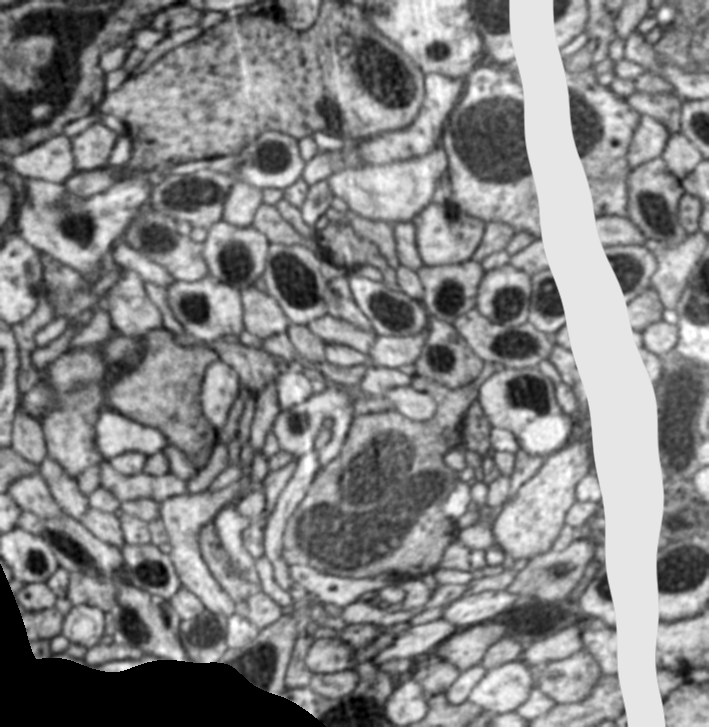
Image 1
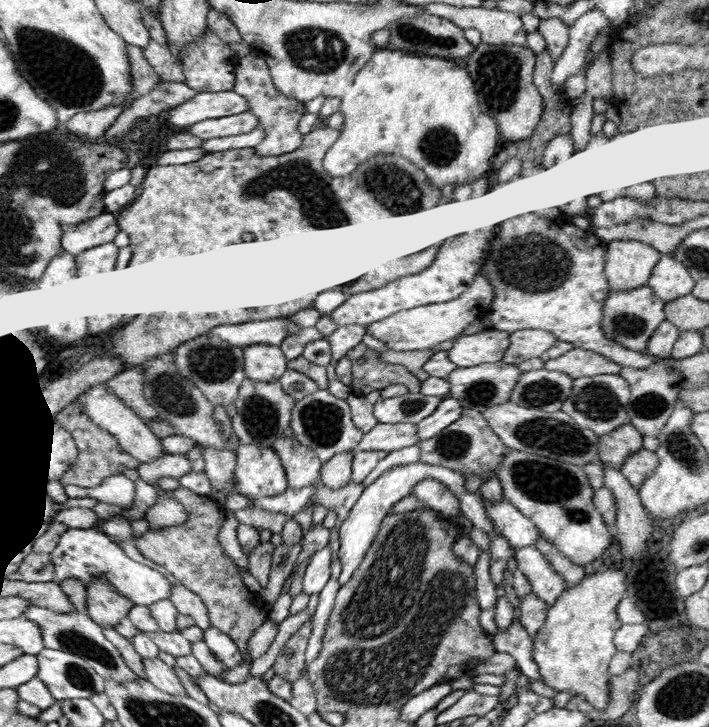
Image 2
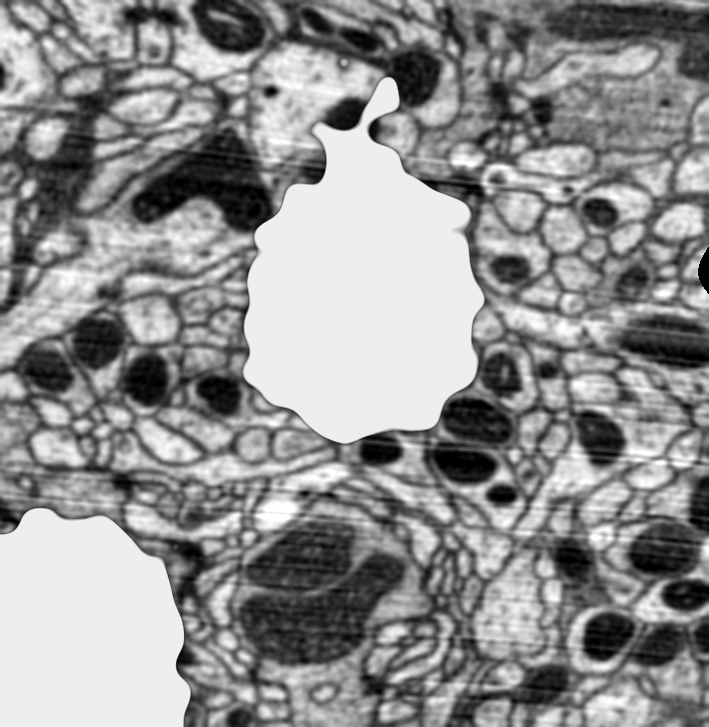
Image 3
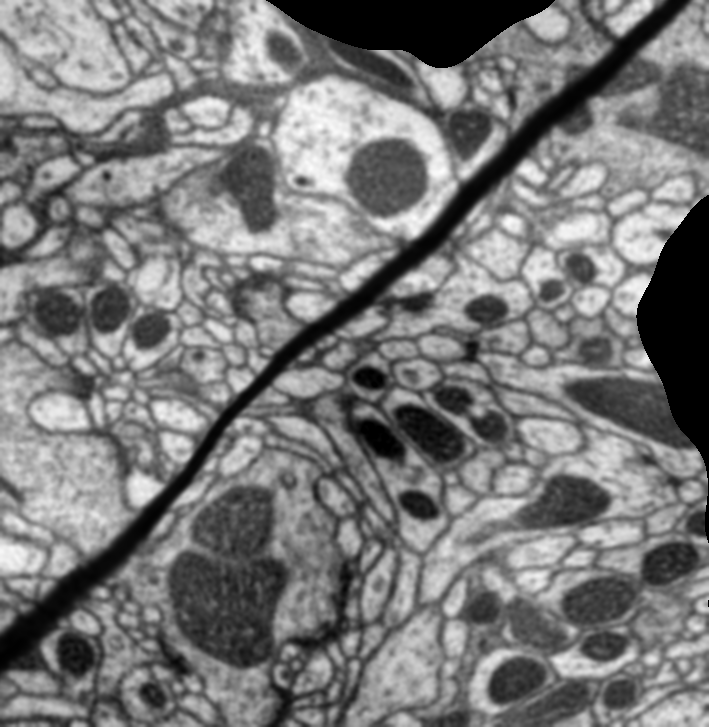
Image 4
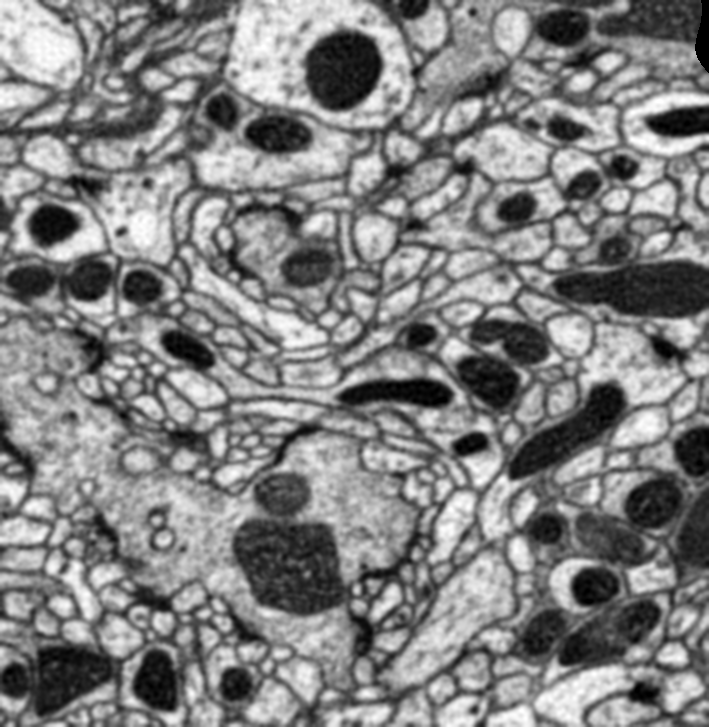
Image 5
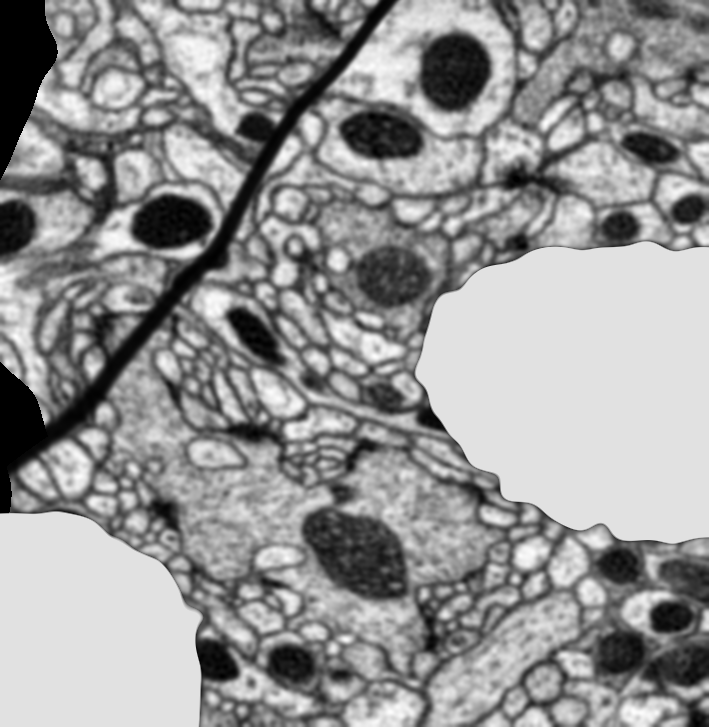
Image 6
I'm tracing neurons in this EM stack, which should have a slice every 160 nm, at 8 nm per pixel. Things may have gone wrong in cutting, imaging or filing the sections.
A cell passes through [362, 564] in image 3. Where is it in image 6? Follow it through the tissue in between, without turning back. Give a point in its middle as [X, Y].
[357, 586]

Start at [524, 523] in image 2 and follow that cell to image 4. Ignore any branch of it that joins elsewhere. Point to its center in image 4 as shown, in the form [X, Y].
[299, 427]

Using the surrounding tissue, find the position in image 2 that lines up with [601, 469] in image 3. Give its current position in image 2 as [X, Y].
[688, 507]

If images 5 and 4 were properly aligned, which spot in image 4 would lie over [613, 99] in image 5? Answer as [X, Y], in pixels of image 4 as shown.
[594, 198]

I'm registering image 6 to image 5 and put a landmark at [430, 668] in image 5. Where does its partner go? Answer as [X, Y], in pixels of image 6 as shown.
[503, 677]

